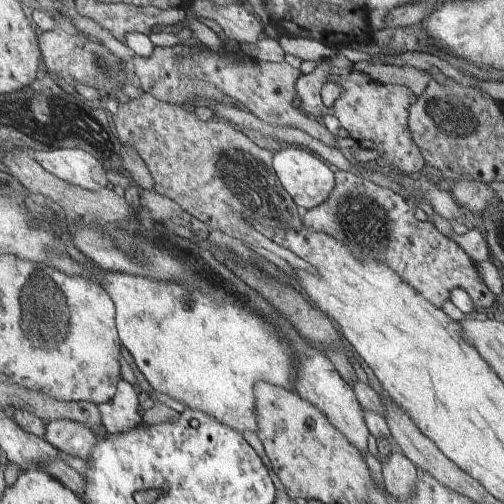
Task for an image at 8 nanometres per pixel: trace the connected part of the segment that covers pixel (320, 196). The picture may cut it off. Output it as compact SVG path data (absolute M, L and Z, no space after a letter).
M297 146L286 147L273 154L273 167L282 186L303 212L325 203L329 196L332 195L334 190L334 172L310 152L302 152Z

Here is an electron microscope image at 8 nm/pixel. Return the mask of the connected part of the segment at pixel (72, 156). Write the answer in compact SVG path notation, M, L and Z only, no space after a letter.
M46 149L36 151L34 159L40 166L64 180L88 190L98 190L108 186L107 169L90 152L82 149Z

